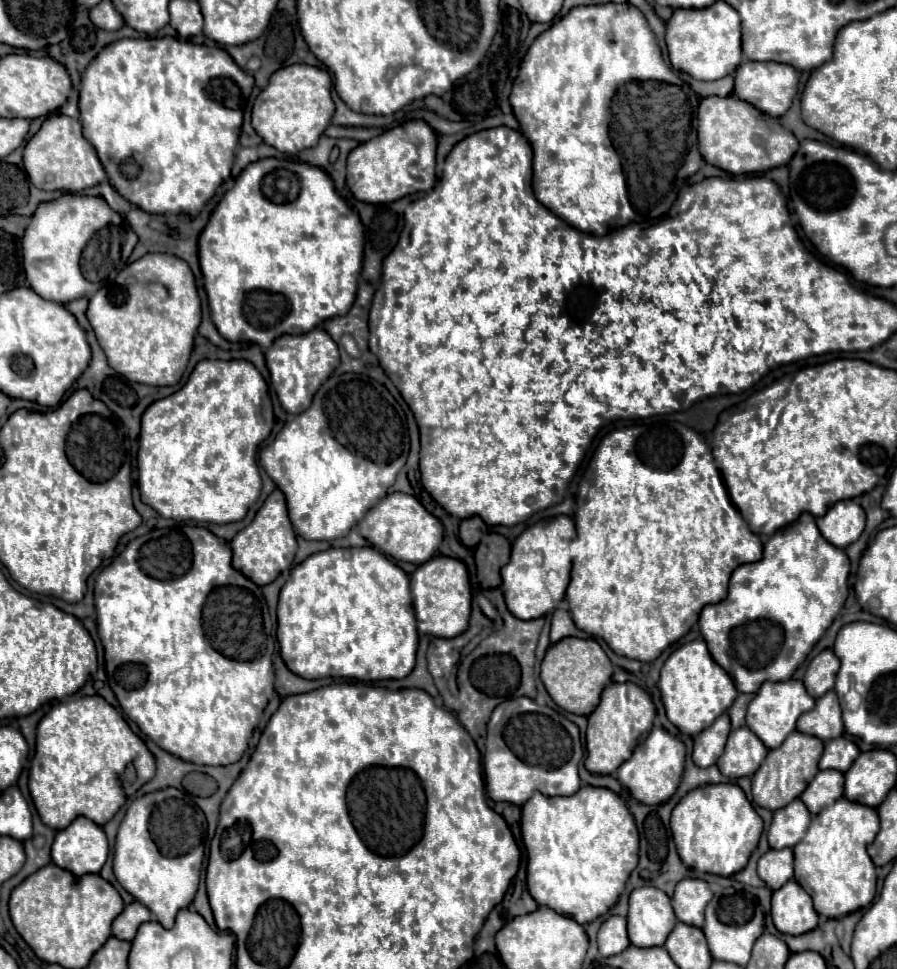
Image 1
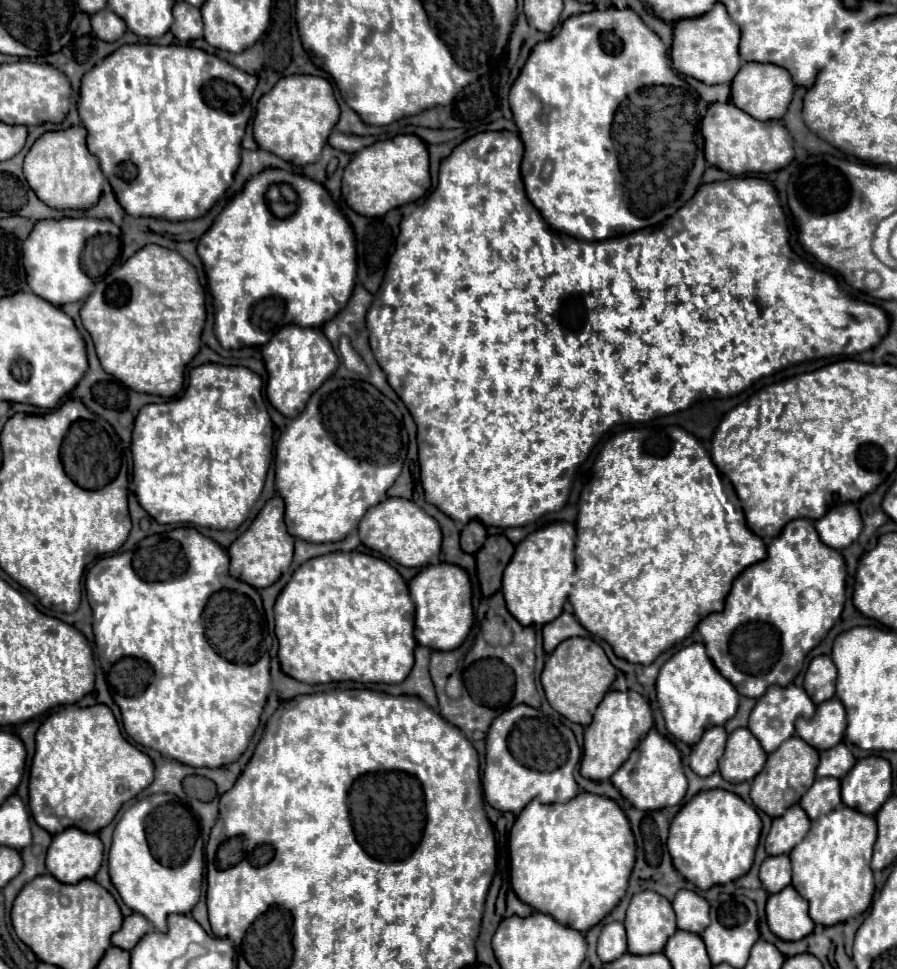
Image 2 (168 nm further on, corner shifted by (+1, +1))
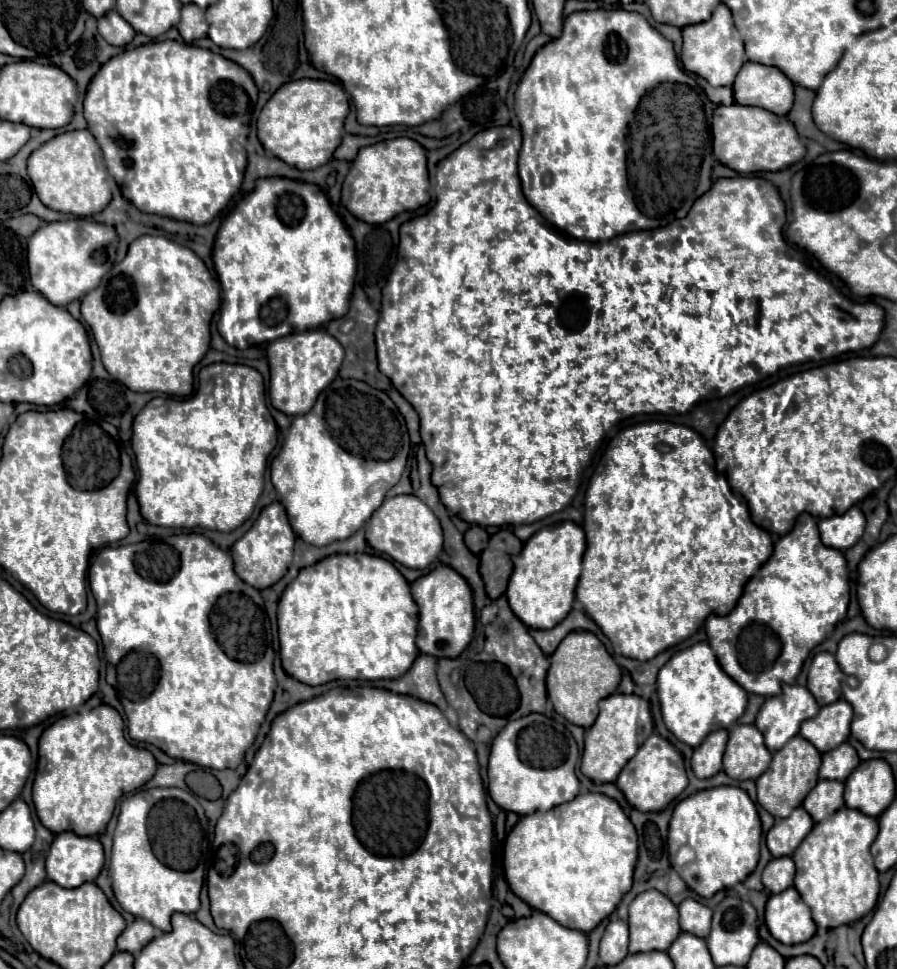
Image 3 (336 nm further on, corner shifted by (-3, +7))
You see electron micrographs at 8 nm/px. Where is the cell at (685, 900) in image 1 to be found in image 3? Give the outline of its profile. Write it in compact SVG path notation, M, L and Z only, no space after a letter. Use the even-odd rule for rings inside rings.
M684 899L678 909L680 909L680 929L706 939L710 933L712 909L694 899Z

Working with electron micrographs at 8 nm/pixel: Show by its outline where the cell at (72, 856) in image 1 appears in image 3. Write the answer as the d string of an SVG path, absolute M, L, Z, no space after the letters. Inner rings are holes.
M58 833L46 857L48 879L60 887L80 887L94 881L104 865L104 849L96 837Z

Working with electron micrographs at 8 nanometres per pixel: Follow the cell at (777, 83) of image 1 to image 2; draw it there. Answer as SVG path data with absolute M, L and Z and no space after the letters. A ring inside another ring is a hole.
M744 63L732 81L732 103L760 121L782 119L794 93L794 81L784 67L772 63Z

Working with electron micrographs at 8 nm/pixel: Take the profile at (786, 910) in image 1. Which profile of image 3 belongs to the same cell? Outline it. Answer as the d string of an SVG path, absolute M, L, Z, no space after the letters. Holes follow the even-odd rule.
M794 887L770 895L766 903L766 925L770 917L770 933L774 939L786 945L796 945L808 941L816 933L816 925L810 917L810 909L800 899L798 891ZM770 903L770 913L768 913Z

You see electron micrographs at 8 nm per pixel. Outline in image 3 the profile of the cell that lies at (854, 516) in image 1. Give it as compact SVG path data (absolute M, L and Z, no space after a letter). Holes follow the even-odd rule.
M852 507L842 515L832 515L818 521L818 529L824 545L840 551L846 551L862 537L864 525L866 525L864 513L858 507Z

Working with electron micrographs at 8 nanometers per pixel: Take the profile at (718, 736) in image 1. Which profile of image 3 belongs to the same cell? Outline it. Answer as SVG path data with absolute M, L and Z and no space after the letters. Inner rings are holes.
M720 729L720 731L710 733L704 739L704 743L694 749L692 771L698 779L708 779L720 771L726 741L728 741L728 731Z

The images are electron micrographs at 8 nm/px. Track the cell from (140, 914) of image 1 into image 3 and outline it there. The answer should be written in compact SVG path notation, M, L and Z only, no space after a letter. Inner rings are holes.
M136 919L134 923L130 923L124 933L118 937L118 951L126 951L126 953L140 953L140 949L144 949L144 945L148 945L148 941L152 941L156 937L156 929L144 921L144 919Z

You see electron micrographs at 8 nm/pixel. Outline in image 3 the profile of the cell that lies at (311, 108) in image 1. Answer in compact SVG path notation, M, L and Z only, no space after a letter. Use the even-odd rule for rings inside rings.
M300 79L282 85L258 117L258 139L264 149L300 171L326 165L342 141L344 119L350 111L348 95L330 81Z

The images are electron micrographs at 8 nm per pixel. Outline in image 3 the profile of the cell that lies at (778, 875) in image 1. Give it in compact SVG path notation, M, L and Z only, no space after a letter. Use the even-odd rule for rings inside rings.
M780 857L780 859L772 859L764 873L762 873L762 883L766 887L768 893L782 893L784 889L794 885L794 861L792 857Z

